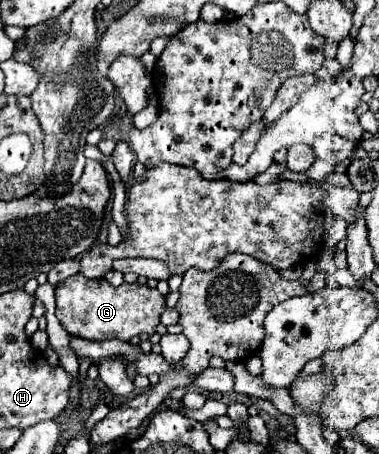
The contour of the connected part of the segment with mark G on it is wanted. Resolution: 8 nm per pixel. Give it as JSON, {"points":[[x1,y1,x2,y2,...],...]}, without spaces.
{"points":[[75,274,57,286,55,304,55,316,69,334,79,334,79,338,87,340,117,338,129,342,133,336,157,332,159,316,165,310,165,296,149,286,123,282,115,288,105,278,89,280,83,274]]}

